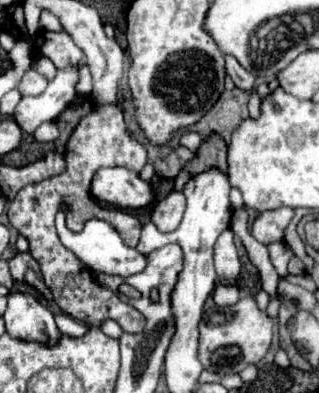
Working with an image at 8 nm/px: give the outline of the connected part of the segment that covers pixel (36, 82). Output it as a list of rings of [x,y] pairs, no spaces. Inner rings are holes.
[[[29,68],[29,70],[23,74],[21,82],[19,82],[19,92],[21,92],[23,96],[39,96],[39,94],[47,88],[47,82],[49,82],[49,80],[47,80],[43,74],[39,74],[37,70]]]

